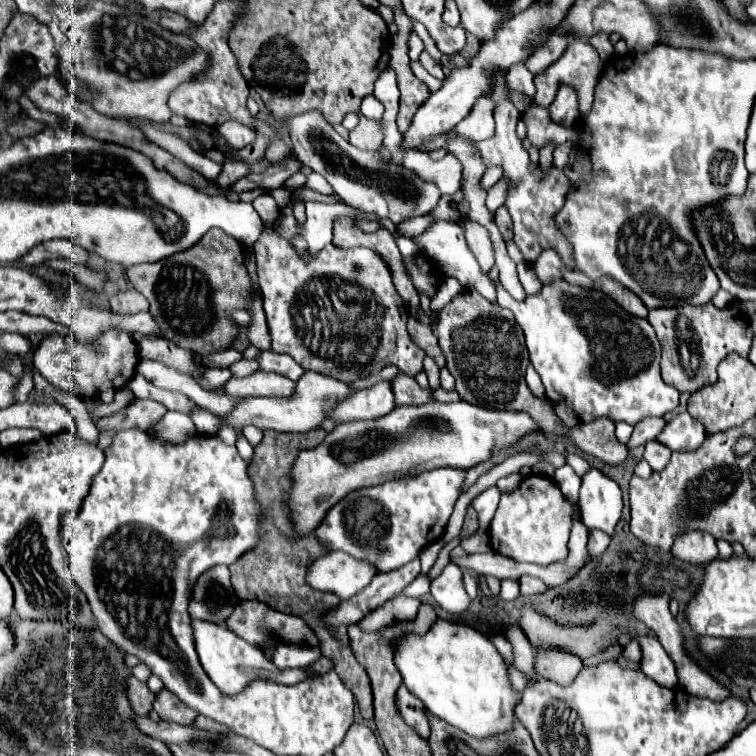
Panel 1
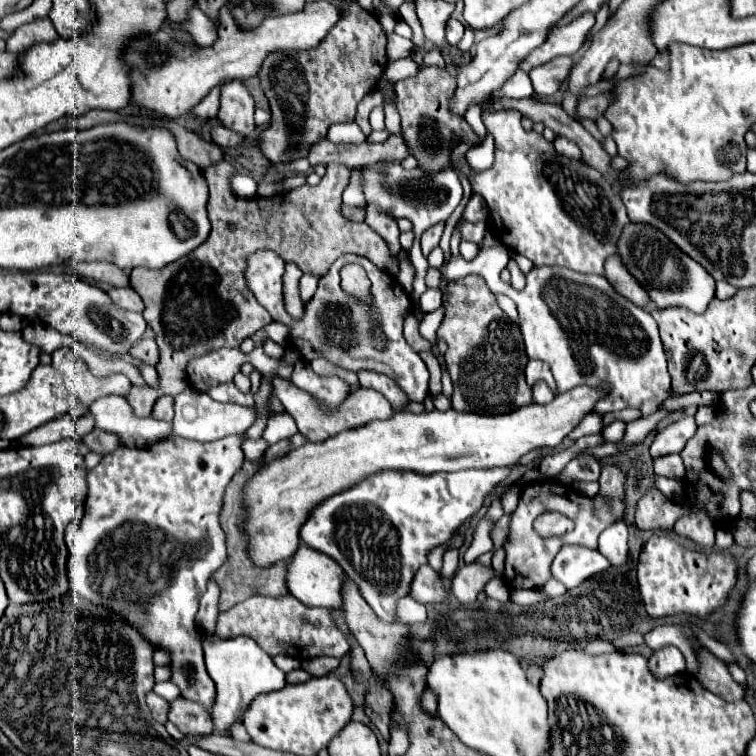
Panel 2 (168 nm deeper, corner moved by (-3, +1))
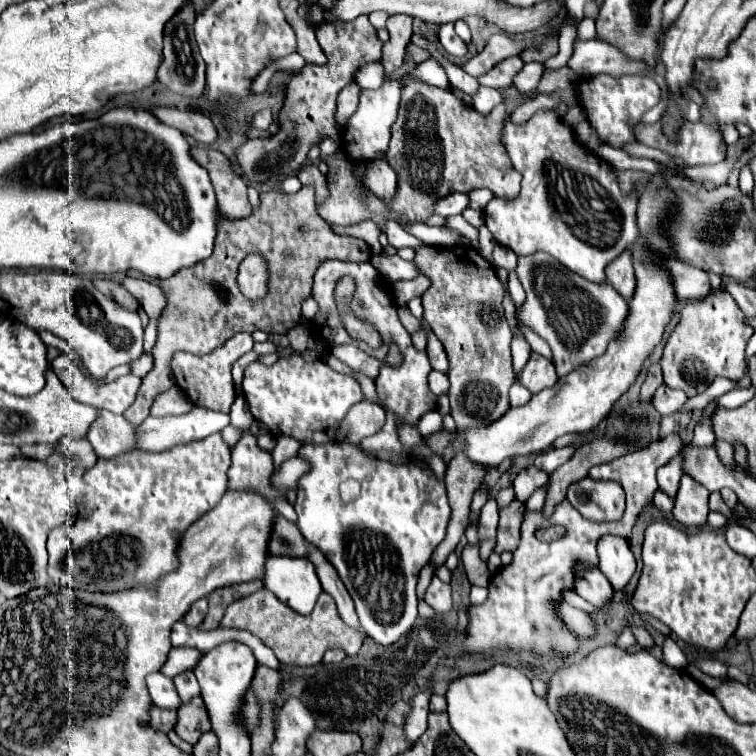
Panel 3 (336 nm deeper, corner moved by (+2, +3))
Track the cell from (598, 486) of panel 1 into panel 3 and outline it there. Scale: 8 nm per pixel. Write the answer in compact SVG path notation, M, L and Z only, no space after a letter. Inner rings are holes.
M604 535L604 539L600 539L598 543L598 557L600 571L606 575L610 585L616 591L624 589L636 569L636 561L628 541L614 535Z

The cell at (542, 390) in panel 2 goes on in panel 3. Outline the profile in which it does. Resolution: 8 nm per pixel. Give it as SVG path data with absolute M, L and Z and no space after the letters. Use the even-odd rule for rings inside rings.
M514 383L514 385L510 387L510 405L512 405L512 407L518 407L518 405L528 403L530 397L532 397L532 393L526 391L526 387L522 387L520 383Z

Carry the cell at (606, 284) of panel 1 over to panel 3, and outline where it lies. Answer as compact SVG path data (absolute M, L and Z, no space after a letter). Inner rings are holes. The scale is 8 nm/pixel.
M624 251L620 257L616 257L616 259L606 267L606 277L608 277L608 283L610 283L626 301L630 301L632 295L634 295L634 287L636 287L632 253L630 253L630 251Z

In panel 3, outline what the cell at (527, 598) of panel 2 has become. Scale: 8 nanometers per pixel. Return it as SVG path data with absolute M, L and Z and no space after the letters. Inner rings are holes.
M566 602L558 603L556 609L565 627L578 633L578 635L594 637L594 633L596 633L594 621L584 611L580 611L580 609L576 609Z

